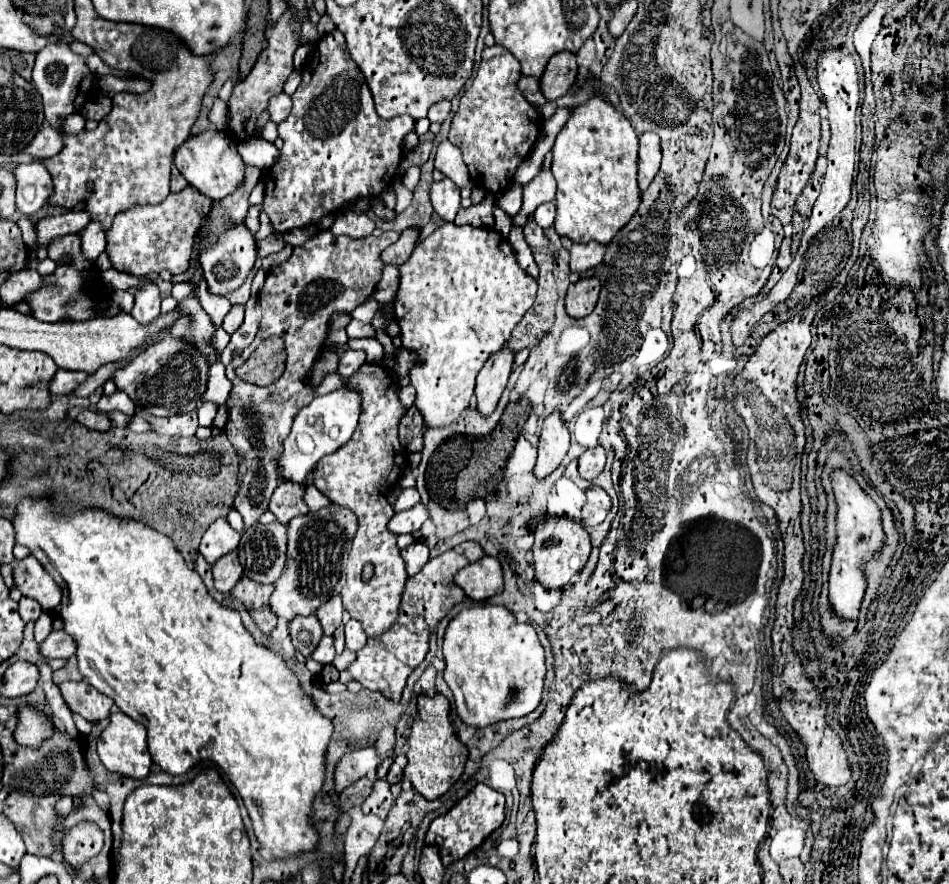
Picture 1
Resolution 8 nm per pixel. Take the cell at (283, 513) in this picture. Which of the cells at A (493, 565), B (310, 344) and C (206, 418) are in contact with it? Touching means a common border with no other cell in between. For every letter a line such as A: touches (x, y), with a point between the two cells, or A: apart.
A: apart
B: touches (272, 493)
C: apart

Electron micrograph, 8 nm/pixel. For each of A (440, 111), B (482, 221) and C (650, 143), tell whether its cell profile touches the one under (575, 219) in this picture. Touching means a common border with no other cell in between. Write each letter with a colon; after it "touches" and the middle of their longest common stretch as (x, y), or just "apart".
A: apart
B: apart
C: touches (637, 164)

